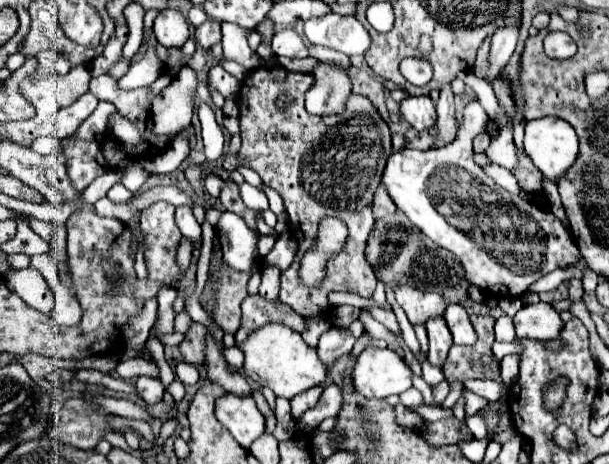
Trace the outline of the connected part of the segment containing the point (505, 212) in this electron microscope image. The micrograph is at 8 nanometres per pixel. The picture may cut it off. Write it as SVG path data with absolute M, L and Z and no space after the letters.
M470 103L464 109L464 121L458 129L456 139L440 149L402 149L388 157L382 185L386 187L390 199L398 209L406 213L406 217L436 245L454 253L466 269L466 279L484 289L490 295L500 297L520 297L528 285L536 283L540 277L548 275L558 267L570 267L578 263L578 247L572 243L570 235L562 227L562 223L548 211L538 209L534 203L524 201L520 197L510 195L502 187L494 183L490 175L474 161L472 139L486 129L488 115L480 107L480 103Z

